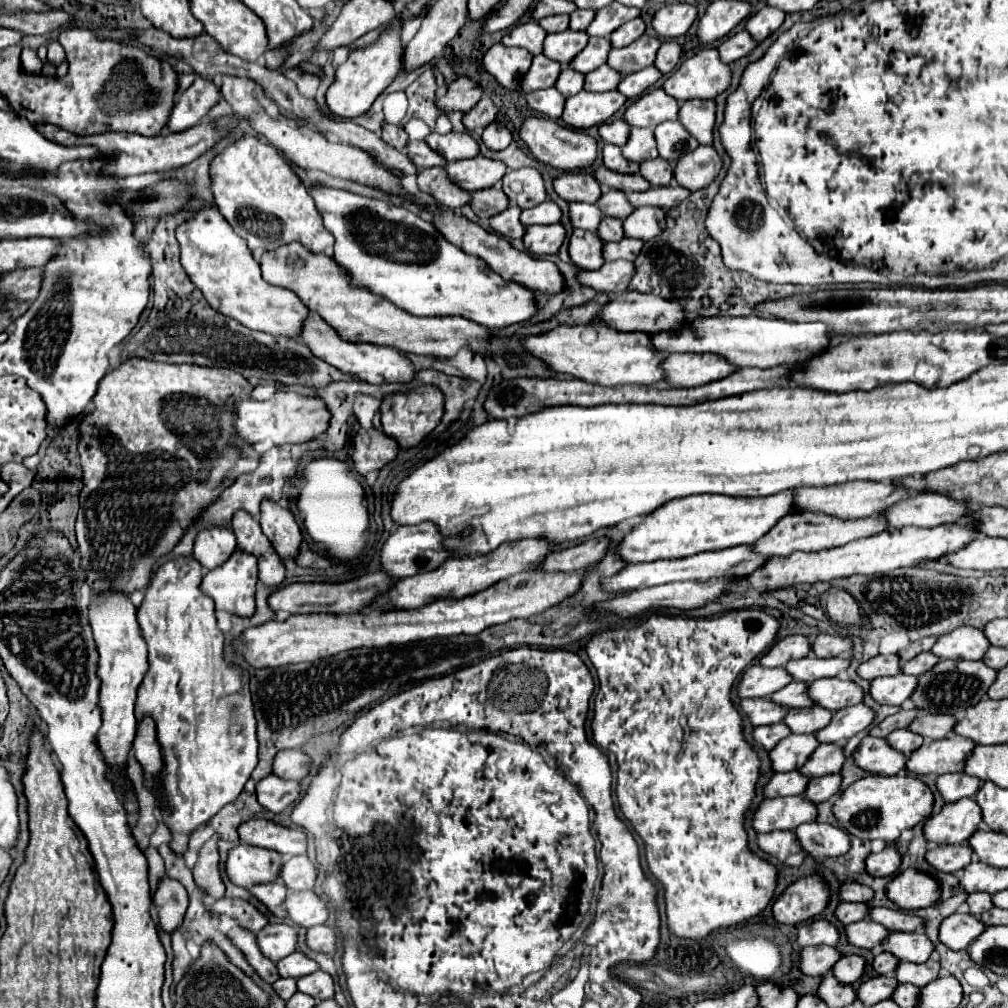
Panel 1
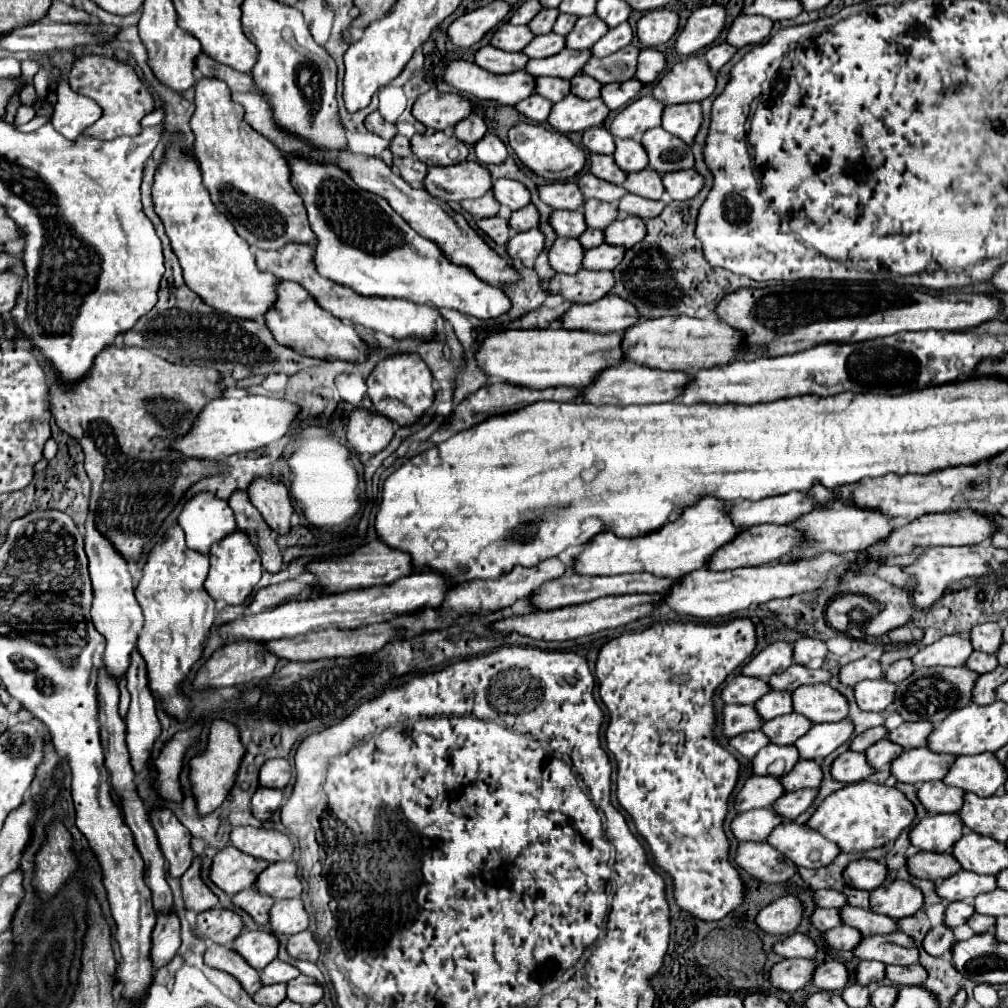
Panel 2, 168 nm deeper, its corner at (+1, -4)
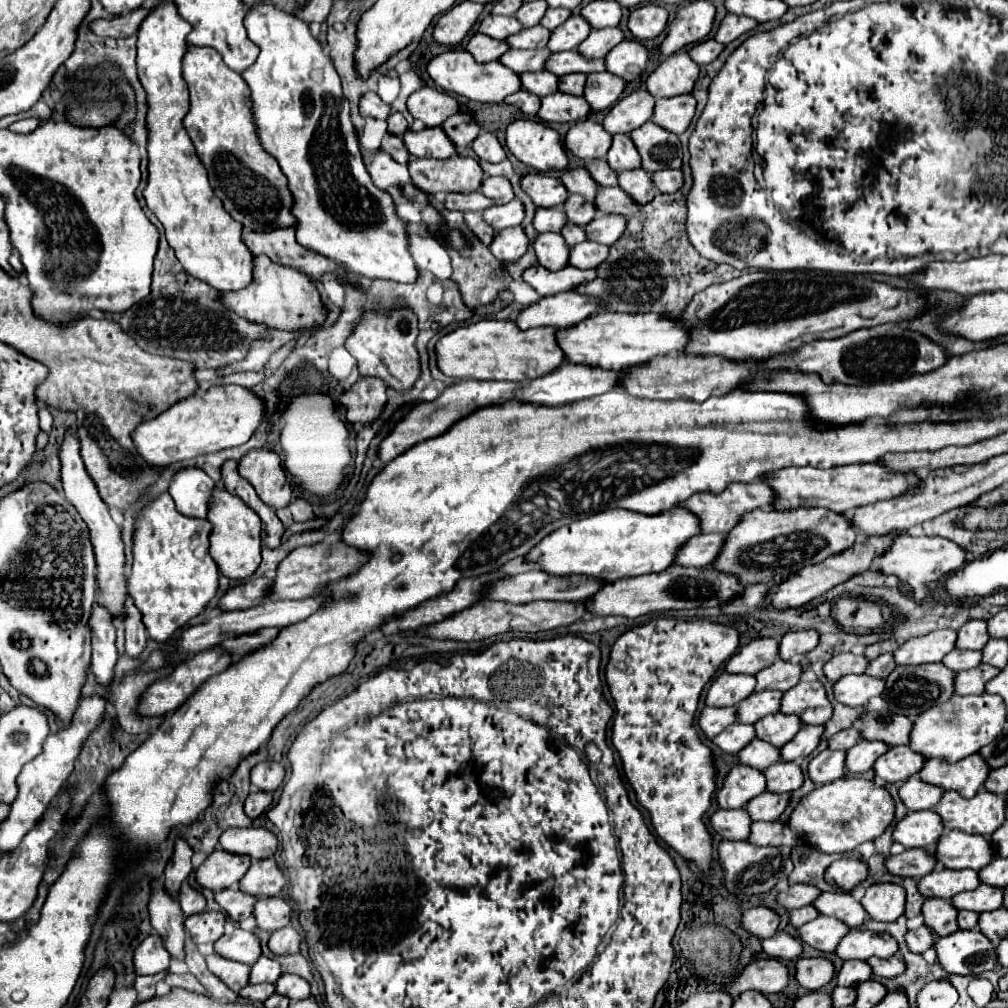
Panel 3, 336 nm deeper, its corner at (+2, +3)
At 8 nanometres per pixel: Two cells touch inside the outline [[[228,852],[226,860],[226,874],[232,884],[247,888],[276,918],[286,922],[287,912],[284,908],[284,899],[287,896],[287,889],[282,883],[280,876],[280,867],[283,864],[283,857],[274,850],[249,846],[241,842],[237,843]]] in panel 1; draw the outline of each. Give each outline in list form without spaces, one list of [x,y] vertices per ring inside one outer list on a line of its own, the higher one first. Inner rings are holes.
[[[237,843],[228,852],[226,874],[232,884],[250,889],[279,879],[283,857],[274,850]]]
[[[281,879],[265,884],[257,884],[248,889],[254,898],[258,899],[276,918],[286,922],[287,912],[284,908],[284,899],[287,889]]]

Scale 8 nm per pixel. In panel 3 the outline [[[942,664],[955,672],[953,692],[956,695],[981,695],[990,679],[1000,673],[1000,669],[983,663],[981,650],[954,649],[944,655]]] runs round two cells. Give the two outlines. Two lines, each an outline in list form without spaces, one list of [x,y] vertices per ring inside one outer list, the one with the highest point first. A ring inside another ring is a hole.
[[[956,648],[944,655],[941,662],[953,672],[970,670],[983,663],[981,650],[960,650]]]
[[[986,663],[973,667],[970,670],[955,672],[953,677],[953,692],[956,695],[981,695],[990,679],[996,677],[1000,669]]]

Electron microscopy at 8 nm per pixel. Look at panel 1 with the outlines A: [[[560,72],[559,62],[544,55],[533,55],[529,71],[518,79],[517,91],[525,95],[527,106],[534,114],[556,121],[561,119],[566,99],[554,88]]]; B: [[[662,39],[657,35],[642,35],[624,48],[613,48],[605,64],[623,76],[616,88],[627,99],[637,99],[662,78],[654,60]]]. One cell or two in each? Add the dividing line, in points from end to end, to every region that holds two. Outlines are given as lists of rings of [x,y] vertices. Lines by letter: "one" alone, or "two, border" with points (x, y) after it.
A: two, border (553, 87), (529, 91), (525, 95)
B: two, border (652, 65), (637, 71), (623, 77)

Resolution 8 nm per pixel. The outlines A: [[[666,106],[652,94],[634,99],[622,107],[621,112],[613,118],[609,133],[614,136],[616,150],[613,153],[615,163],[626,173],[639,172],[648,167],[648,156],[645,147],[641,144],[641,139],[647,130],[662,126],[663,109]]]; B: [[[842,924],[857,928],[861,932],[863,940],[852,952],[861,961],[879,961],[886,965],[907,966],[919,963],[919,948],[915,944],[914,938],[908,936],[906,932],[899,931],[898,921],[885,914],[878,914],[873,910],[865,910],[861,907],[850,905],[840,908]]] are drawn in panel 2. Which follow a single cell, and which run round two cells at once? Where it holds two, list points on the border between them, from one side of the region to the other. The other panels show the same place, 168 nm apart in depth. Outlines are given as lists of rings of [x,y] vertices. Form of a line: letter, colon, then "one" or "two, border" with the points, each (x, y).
A: two, border (615, 139), (617, 137), (633, 137), (640, 141)
B: two, border (898, 931), (880, 934), (863, 937)

